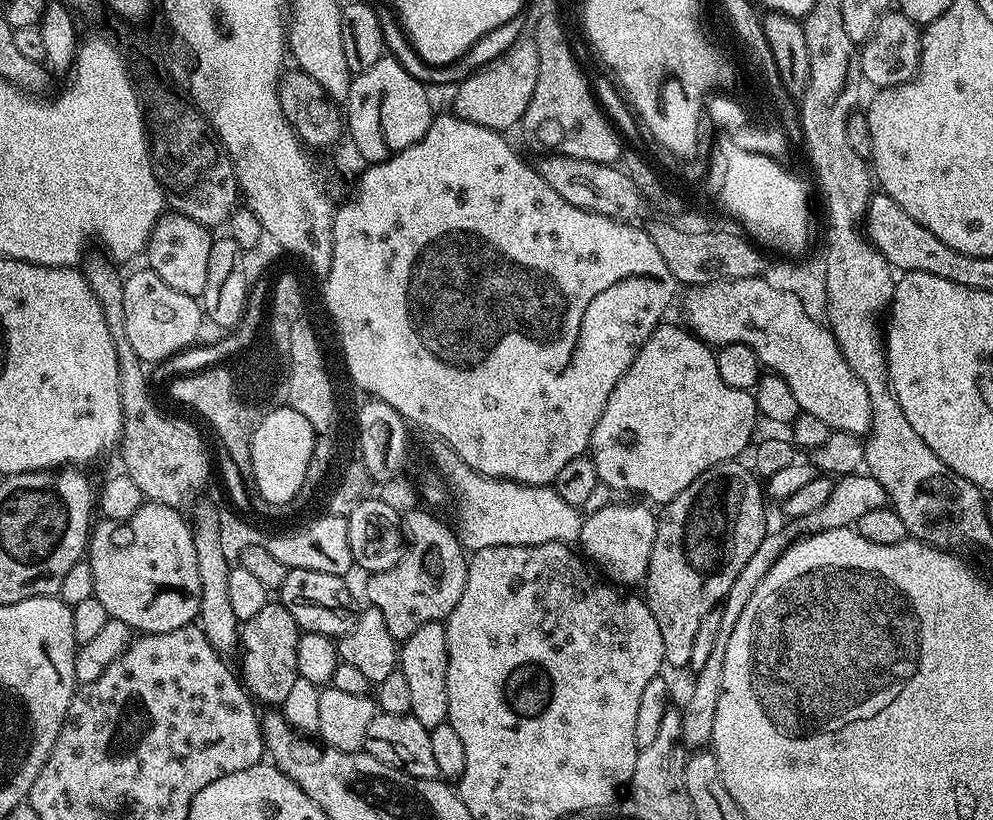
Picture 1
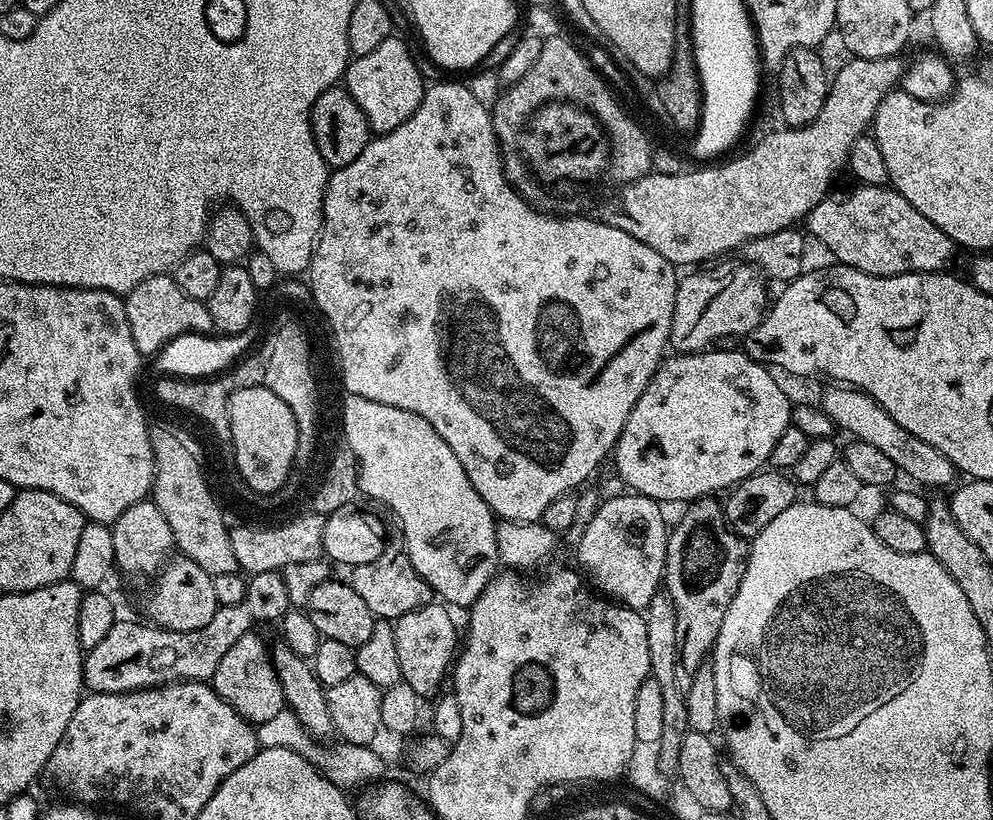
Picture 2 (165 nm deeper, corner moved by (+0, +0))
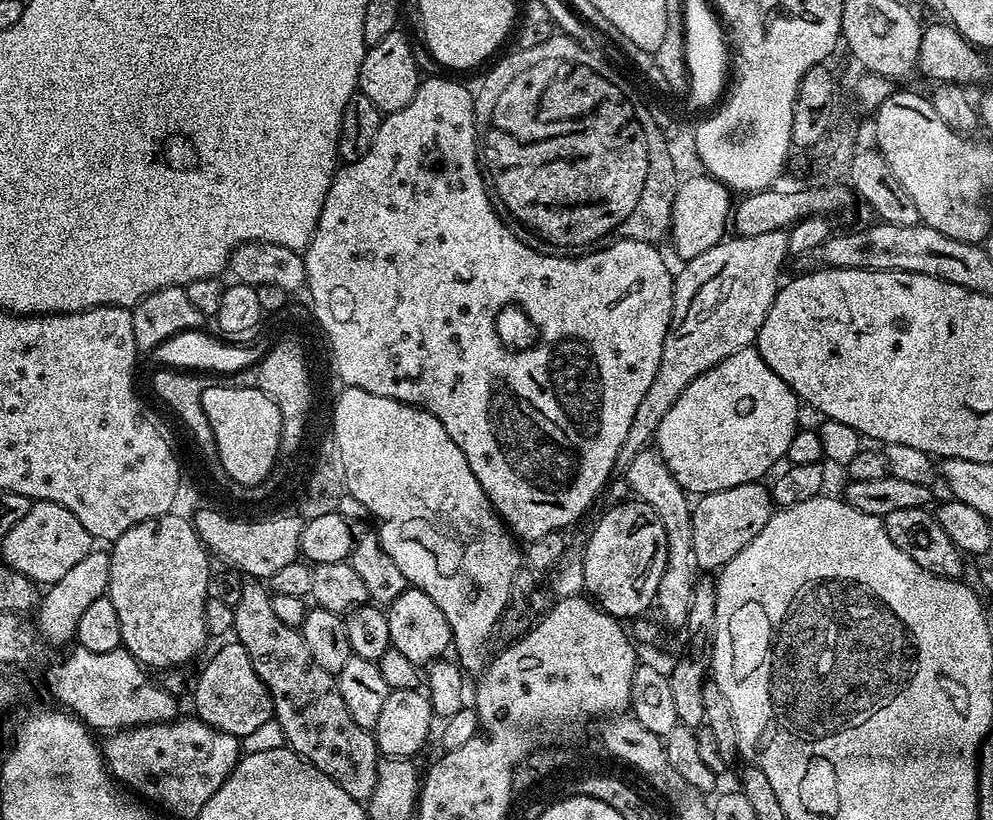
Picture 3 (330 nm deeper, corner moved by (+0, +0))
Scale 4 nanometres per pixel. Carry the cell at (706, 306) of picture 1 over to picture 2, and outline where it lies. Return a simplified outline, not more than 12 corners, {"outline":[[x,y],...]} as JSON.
{"outline":[[828,386],[819,407],[849,437],[882,450],[897,473],[928,488],[958,480],[934,446],[874,398]]}

